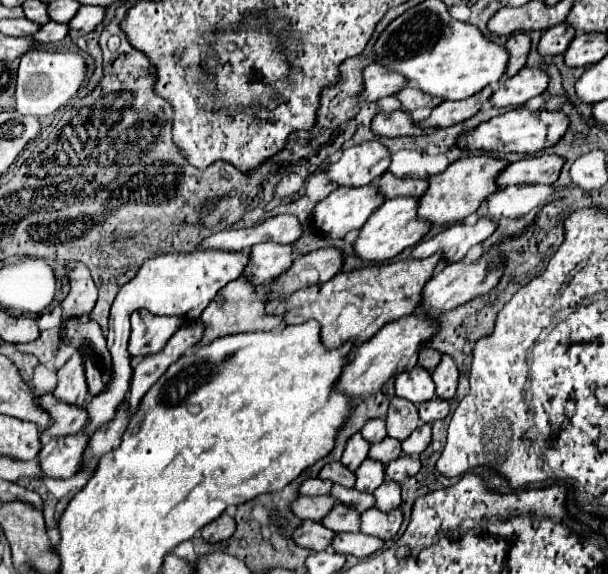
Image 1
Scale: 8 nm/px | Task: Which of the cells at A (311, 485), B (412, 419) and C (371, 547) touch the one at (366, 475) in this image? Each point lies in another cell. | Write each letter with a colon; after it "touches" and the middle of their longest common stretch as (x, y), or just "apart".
A: apart
B: apart
C: apart

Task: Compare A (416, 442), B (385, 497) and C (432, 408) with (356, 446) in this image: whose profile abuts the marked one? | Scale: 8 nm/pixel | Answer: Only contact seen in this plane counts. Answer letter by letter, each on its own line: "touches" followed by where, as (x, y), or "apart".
A: apart
B: apart
C: apart

